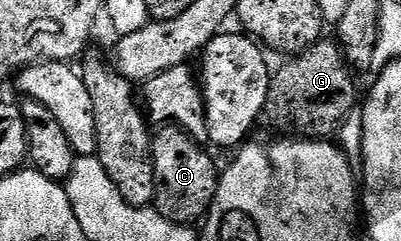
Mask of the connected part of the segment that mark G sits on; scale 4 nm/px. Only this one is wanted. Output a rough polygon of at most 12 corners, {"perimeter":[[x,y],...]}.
{"perimeter":[[320,40],[273,71],[264,118],[330,140],[356,108],[352,67]]}

